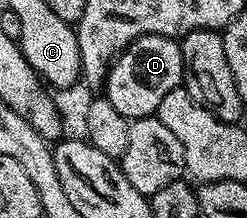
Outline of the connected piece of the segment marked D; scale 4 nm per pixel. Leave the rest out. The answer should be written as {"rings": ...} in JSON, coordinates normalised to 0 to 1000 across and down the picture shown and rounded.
{"rings":[[[595,156],[530,193],[530,202],[482,248],[449,312],[437,317],[437,353],[417,381],[413,408],[421,408],[417,427],[445,459],[445,477],[462,477],[462,495],[478,495],[478,514],[494,514],[494,532],[510,532],[530,550],[538,541],[619,537],[619,528],[636,518],[656,459],[664,459],[688,422],[729,404],[741,372],[745,280],[737,275],[725,188],[704,174],[676,174],[652,156]]]}

